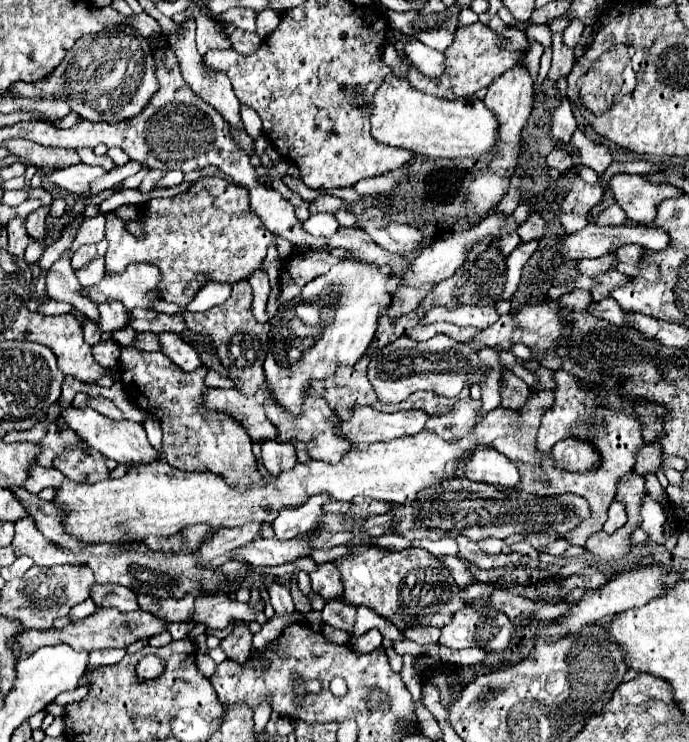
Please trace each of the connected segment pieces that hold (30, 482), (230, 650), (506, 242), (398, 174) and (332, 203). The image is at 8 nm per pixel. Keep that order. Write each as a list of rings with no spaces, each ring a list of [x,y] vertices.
[[[30,464],[28,480],[26,480],[24,488],[30,494],[38,494],[46,486],[58,488],[58,484],[62,484],[62,480],[64,480],[64,474],[60,474],[56,468],[42,468],[38,464]]]
[[[234,624],[232,632],[220,642],[220,648],[230,660],[244,664],[252,652],[252,632],[246,628],[246,624]]]
[[[510,232],[510,234],[502,234],[502,236],[500,236],[500,240],[496,240],[492,246],[494,246],[494,248],[498,248],[498,250],[502,252],[502,256],[506,258],[506,256],[508,256],[508,254],[518,246],[518,244],[520,244],[518,234],[516,234],[516,232]]]
[[[400,168],[400,170],[394,170],[394,172],[382,174],[382,176],[374,176],[374,178],[360,180],[360,182],[358,182],[358,184],[354,184],[352,188],[358,190],[358,194],[362,194],[362,196],[382,194],[382,192],[392,190],[392,188],[394,188],[400,180],[404,180],[406,176],[408,176],[408,172],[406,172],[404,168]]]
[[[324,195],[310,203],[311,215],[316,213],[336,213],[339,210],[350,211],[349,203],[334,196]]]

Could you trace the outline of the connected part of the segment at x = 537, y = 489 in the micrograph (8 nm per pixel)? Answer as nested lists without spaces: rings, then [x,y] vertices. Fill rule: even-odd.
[[[556,370],[552,380],[554,380],[554,388],[552,388],[554,402],[544,412],[538,434],[536,434],[536,450],[546,454],[548,458],[542,460],[540,464],[524,464],[520,460],[514,460],[514,464],[520,472],[520,482],[514,488],[510,488],[508,492],[510,494],[528,492],[528,494],[536,494],[536,496],[548,496],[548,494],[556,494],[556,492],[574,492],[574,494],[586,498],[586,502],[590,504],[590,510],[592,510],[592,518],[582,520],[574,530],[570,530],[562,536],[564,540],[568,540],[570,546],[584,546],[592,534],[602,530],[602,526],[606,522],[608,506],[614,502],[616,484],[620,482],[622,476],[626,476],[634,468],[634,456],[644,444],[642,422],[638,420],[636,414],[628,414],[628,412],[612,410],[612,408],[604,406],[600,394],[596,390],[600,386],[600,380],[580,380],[574,374],[564,372],[564,370]],[[576,424],[590,426],[584,440],[588,440],[600,454],[600,466],[594,470],[588,470],[588,472],[562,470],[550,458],[550,450],[558,440],[582,438],[582,436],[572,432],[572,428]]]

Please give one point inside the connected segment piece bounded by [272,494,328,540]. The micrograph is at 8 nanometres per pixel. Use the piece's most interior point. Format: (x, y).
(292, 522)

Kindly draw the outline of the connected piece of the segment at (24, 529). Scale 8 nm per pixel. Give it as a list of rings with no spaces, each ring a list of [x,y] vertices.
[[[30,516],[16,520],[14,526],[16,526],[16,534],[12,540],[12,548],[16,556],[30,556],[38,566],[56,565],[56,560],[58,562],[62,560],[62,558],[56,558],[56,552],[60,552],[58,548],[62,547],[47,540],[36,528]]]

